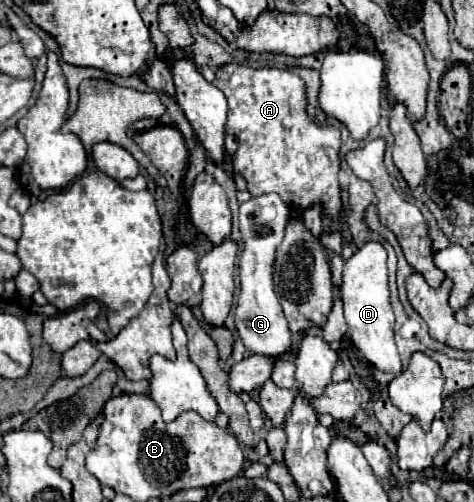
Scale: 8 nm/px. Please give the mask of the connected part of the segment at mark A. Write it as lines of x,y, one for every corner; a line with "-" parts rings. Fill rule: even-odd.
224,64
216,70
216,78
212,82
220,88
228,100
228,120
226,132
238,138
238,150
232,156
234,170
240,172
252,196
260,196
266,192
276,192
286,206
290,208
310,208
314,204
324,206
324,214
340,212
340,130
334,126
326,126
310,118
306,112
306,84
304,80
286,68
258,68
252,70
242,64

